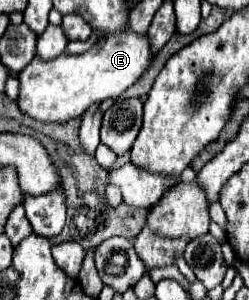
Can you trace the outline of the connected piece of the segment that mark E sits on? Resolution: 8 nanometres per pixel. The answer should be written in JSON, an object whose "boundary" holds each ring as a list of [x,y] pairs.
{"boundary":[[[132,31],[106,35],[90,51],[82,55],[62,53],[50,61],[34,57],[22,69],[22,73],[18,73],[20,91],[16,103],[22,113],[36,121],[66,123],[70,119],[82,117],[82,113],[94,101],[104,101],[108,97],[122,95],[150,67],[152,59],[154,55],[150,53],[148,37],[140,37]]]}

